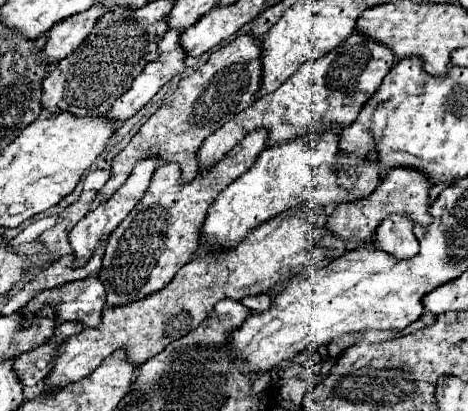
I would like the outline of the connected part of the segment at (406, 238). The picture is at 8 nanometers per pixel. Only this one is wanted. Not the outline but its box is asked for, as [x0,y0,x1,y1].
[376,215,418,259]

